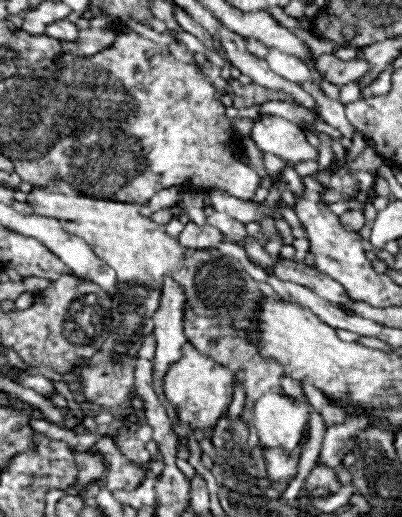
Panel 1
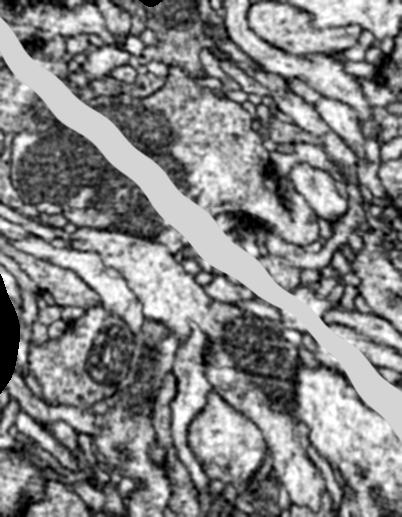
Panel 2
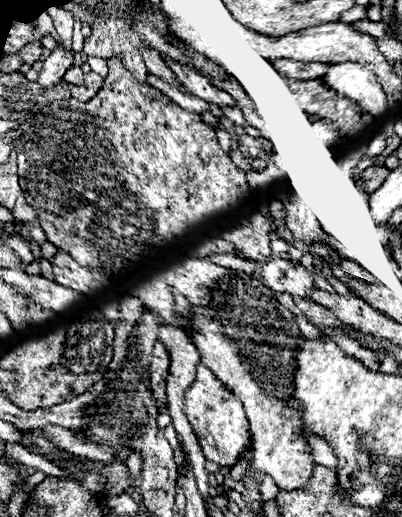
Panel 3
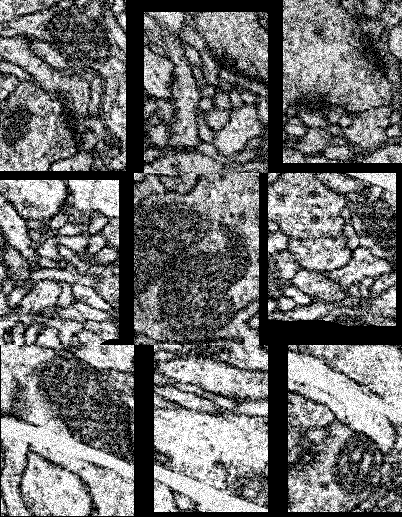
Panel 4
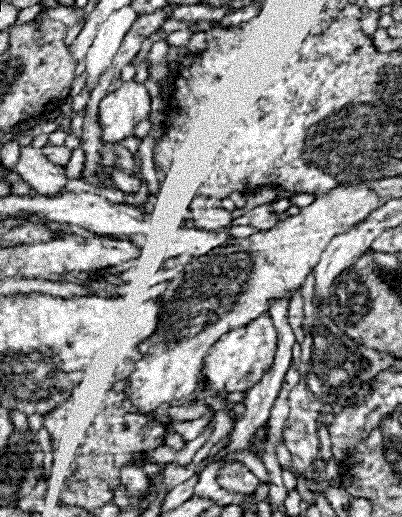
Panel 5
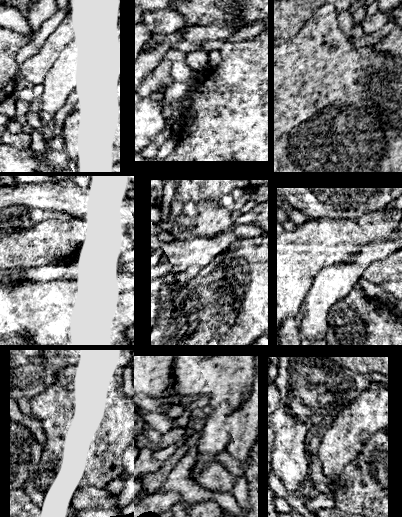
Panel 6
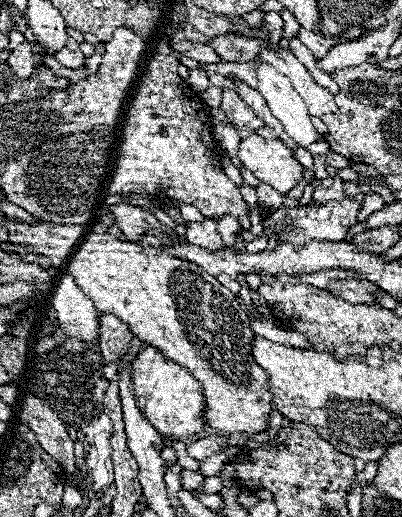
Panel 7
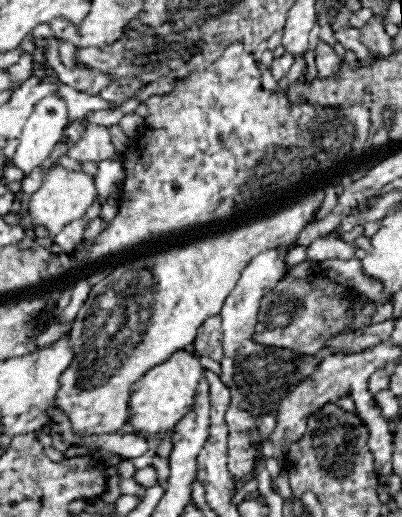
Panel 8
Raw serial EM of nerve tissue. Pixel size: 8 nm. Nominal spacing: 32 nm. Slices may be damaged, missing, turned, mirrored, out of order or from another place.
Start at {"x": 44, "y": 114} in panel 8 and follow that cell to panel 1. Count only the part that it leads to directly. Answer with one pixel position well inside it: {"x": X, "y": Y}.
{"x": 289, "y": 67}

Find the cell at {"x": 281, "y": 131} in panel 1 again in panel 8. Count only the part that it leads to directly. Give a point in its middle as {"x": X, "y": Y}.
{"x": 65, "y": 191}

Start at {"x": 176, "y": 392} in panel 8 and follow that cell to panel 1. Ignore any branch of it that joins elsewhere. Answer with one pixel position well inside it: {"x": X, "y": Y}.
{"x": 198, "y": 390}

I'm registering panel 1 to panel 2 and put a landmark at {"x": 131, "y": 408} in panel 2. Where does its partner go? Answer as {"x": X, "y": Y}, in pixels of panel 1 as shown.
{"x": 115, "y": 363}

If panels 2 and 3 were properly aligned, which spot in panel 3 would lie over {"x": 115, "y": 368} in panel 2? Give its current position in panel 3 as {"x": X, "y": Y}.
{"x": 97, "y": 356}

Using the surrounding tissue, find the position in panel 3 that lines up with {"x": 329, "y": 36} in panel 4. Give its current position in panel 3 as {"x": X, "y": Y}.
{"x": 218, "y": 190}

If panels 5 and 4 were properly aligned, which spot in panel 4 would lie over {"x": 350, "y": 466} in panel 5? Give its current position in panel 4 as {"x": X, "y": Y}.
{"x": 71, "y": 127}

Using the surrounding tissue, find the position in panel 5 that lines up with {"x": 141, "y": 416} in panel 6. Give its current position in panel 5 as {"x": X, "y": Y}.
{"x": 164, "y": 427}

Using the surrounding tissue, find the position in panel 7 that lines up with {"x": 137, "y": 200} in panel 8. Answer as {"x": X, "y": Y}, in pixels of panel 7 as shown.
{"x": 200, "y": 148}

